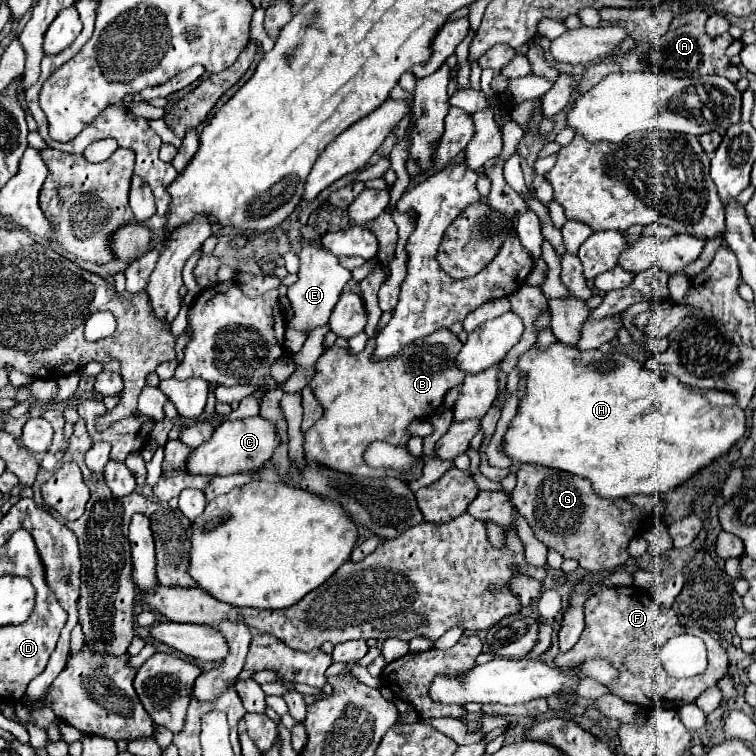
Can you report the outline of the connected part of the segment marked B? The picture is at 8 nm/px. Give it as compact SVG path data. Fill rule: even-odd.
M449 329L435 331L427 335L427 339L417 339L411 347L403 347L403 355L383 359L383 363L375 363L375 359L371 359L371 351L375 351L375 341L371 339L359 355L351 355L347 348L337 345L329 347L319 357L317 371L309 381L311 391L315 391L315 399L319 399L323 407L323 417L305 433L305 457L349 475L397 477L405 483L419 479L423 463L419 463L415 471L375 469L367 467L363 451L373 441L407 447L411 437L407 427L415 419L429 417L451 389L461 387L465 371L455 367L461 347L461 339Z

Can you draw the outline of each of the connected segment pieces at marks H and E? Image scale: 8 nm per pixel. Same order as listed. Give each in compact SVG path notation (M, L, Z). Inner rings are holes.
M553 343L547 351L537 351L537 349L525 351L519 357L517 367L519 367L521 373L527 373L527 395L521 401L519 413L513 417L513 421L509 423L509 429L505 433L503 443L505 443L507 455L519 459L521 463L547 465L547 467L555 467L555 469L569 471L573 475L585 477L585 479L591 481L593 491L599 497L605 497L605 499L625 499L629 495L663 495L663 493L675 491L679 485L683 485L687 479L697 475L701 469L709 467L719 457L727 455L731 451L731 447L747 435L745 411L739 407L739 403L735 403L735 395L731 395L731 391L729 393L727 391L697 391L693 387L687 387L685 383L681 383L673 375L651 371L645 365L641 365L639 361L635 361L627 355L621 355L617 351L605 355L599 349L579 351L577 347L565 347L563 343Z
M309 241L309 243L303 243L303 247L299 251L299 273L297 275L299 275L297 283L293 283L287 289L287 297L293 307L293 317L287 319L287 327L305 329L309 333L313 327L325 325L329 321L329 315L331 315L345 283L351 279L351 273L339 265L339 259L335 255L331 255L331 251Z

